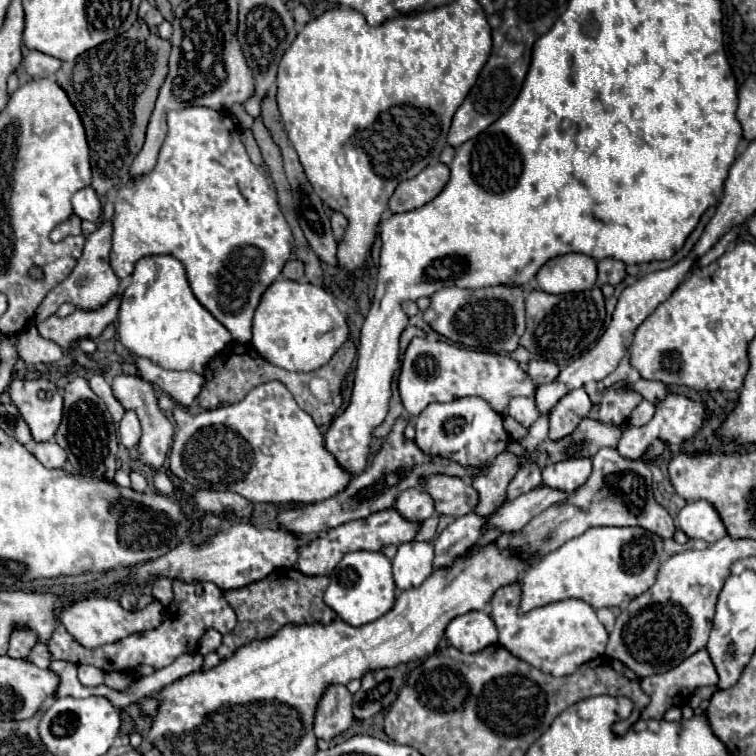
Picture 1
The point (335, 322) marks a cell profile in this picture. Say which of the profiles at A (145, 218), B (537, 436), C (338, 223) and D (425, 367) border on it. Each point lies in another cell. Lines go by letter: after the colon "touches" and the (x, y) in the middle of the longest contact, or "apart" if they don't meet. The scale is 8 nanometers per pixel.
A: touches (258, 305)
B: apart
C: apart
D: apart

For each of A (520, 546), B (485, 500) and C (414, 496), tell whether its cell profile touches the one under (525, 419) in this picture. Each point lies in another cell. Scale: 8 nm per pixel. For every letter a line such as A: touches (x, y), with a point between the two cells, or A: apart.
A: apart
B: apart
C: apart

